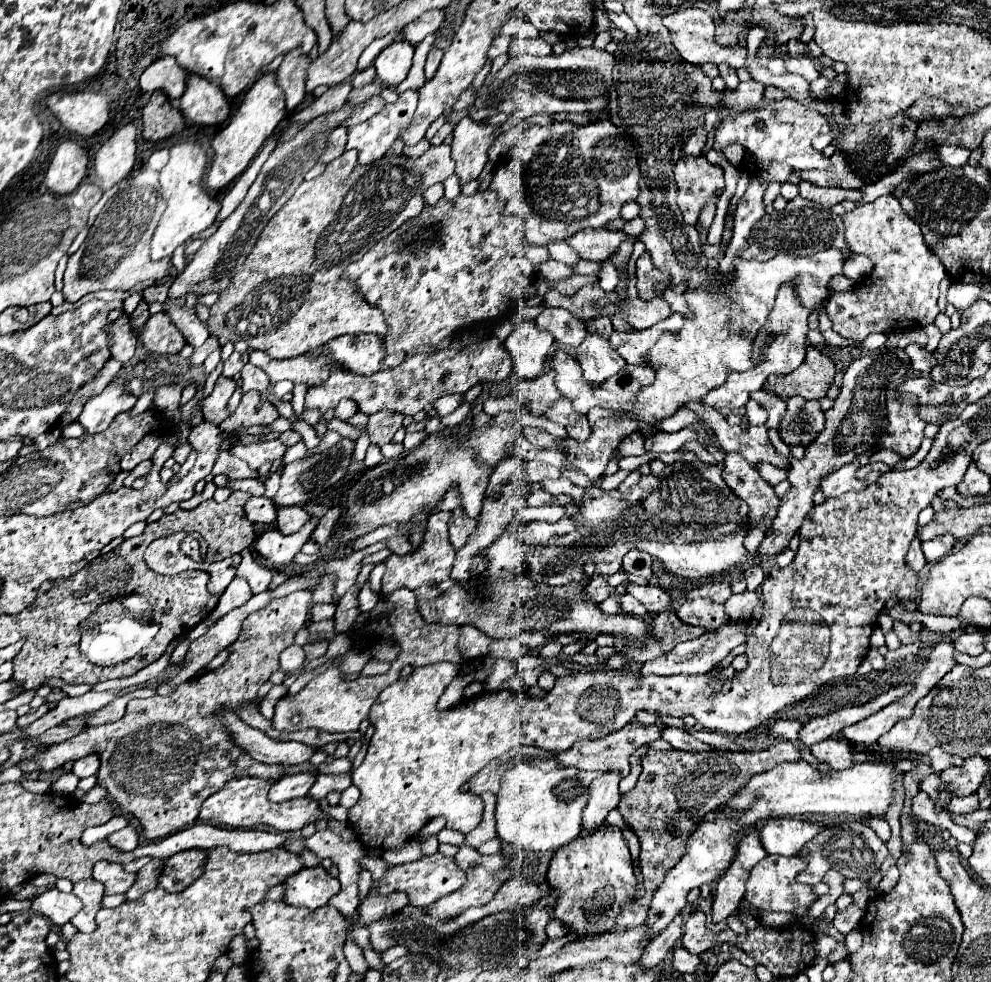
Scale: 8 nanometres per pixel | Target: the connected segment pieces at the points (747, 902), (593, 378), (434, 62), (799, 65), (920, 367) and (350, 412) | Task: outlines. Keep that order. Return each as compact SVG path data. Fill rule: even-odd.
M766 856L760 860L746 882L746 894L740 904L740 912L750 916L750 910L758 912L788 912L794 914L798 908L810 908L816 902L816 894L812 886L796 882L796 876L806 868L806 856Z
M588 334L576 348L576 360L580 362L584 378L590 384L602 384L626 366L626 362L610 346L610 342L596 334Z
M430 50L428 60L426 60L426 68L424 68L426 80L432 80L432 76L436 74L436 70L440 66L440 60L442 60L442 54L444 54L444 50Z
M786 58L784 60L786 62L786 70L788 72L794 72L794 74L800 74L800 76L804 76L808 82L814 82L818 76L820 76L820 72L818 72L818 68L816 68L816 62L814 60L810 60L810 58Z
M918 344L906 346L904 352L908 354L908 358L910 358L910 362L912 362L912 368L914 368L916 372L928 372L928 370L932 368L932 364L934 364L932 354L930 354L926 348L918 346Z
M342 400L342 402L336 406L334 416L346 422L346 420L350 420L350 418L352 418L356 412L358 412L358 406L356 406L352 400Z

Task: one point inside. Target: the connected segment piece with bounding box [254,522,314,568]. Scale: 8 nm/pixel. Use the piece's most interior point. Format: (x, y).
(278, 550)

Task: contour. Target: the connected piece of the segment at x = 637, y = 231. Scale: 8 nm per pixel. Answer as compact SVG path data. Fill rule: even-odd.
M642 218L630 220L630 222L626 222L626 226L624 226L624 232L630 234L630 236L642 236L644 230L646 230L646 224L644 224Z

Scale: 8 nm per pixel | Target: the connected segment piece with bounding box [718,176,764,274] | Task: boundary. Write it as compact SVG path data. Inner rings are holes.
M752 176L746 194L738 200L738 206L736 206L734 234L732 234L732 240L730 240L730 244L728 244L728 248L726 248L724 258L722 258L720 264L718 264L718 272L720 272L720 274L726 274L726 272L732 274L732 266L734 266L734 260L738 258L738 252L748 248L750 230L752 230L752 226L764 216L762 196L764 196L764 190L760 188L758 180Z

